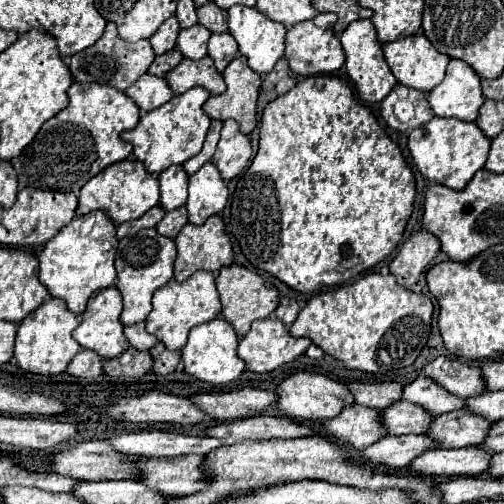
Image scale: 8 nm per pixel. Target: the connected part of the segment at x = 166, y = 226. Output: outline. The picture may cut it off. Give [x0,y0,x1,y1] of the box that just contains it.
[156,206,188,238]

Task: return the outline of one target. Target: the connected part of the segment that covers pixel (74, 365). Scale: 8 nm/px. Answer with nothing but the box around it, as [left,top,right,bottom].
[66,350,102,380]

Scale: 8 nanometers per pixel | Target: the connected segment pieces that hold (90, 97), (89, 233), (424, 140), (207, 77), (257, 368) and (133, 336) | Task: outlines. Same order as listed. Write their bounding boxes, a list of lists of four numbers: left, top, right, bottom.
[[12,82,140,194],[40,212,118,314],[408,116,490,190],[166,56,226,96],[238,318,310,374],[124,322,158,352]]

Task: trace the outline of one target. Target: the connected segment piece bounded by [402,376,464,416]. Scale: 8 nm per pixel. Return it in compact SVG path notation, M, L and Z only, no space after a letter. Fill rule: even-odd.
M418 376L412 384L408 384L404 388L402 398L424 406L434 416L458 410L458 408L462 408L462 402L464 402L464 398L450 394L438 382L434 382L432 378L426 378L426 376Z

